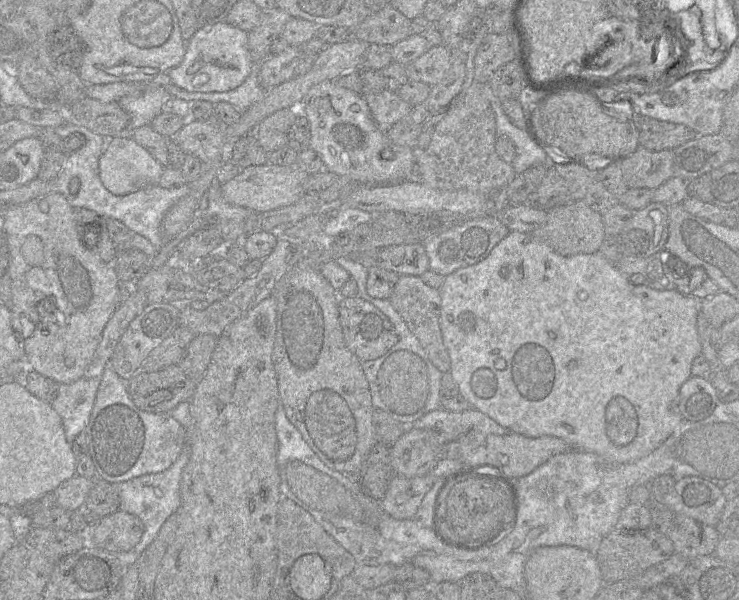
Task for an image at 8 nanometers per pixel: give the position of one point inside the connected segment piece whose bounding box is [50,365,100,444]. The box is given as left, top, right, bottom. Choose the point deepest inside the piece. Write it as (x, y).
(74, 402)

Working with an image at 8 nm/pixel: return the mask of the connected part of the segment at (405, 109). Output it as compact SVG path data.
M383 90L363 96L375 123L384 132L406 117L414 107L401 99L396 90Z

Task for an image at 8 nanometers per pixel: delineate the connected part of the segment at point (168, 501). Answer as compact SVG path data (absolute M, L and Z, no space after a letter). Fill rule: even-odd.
M185 445L177 460L168 469L115 484L120 500L119 510L137 516L144 525L140 541L126 553L117 554L120 560L123 560L124 570L127 566L134 564L139 554L155 539L163 523L179 508L182 471L189 461L190 454L190 445Z

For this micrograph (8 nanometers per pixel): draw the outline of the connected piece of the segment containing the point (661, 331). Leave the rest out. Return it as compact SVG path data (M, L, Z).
M510 231L482 261L464 268L460 268L445 276L442 286L438 289L441 298L440 306L440 329L445 348L450 357L450 373L458 386L459 394L469 403L470 408L474 408L504 428L530 438L541 436L554 436L566 442L571 449L585 451L596 454L604 463L609 465L620 465L634 462L641 459L656 448L658 448L677 428L683 416L679 410L679 392L681 385L691 376L692 362L695 357L701 354L701 342L697 330L698 316L700 314L700 301L693 296L681 294L676 290L656 290L646 285L633 285L625 277L617 266L608 261L602 254L595 252L592 254L576 254L573 256L562 256L554 252L549 246L535 239L532 233Z

